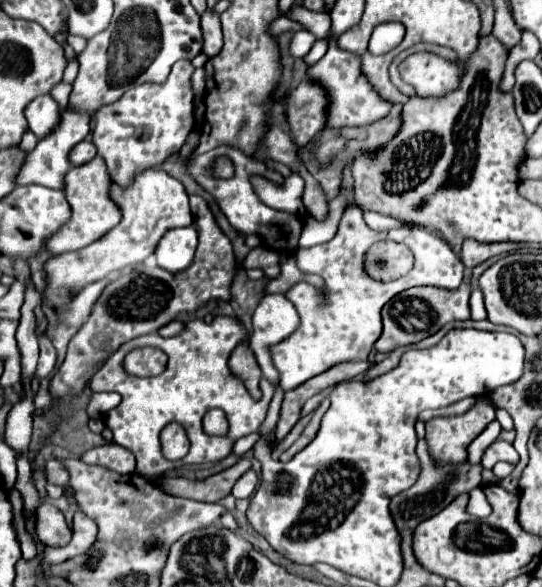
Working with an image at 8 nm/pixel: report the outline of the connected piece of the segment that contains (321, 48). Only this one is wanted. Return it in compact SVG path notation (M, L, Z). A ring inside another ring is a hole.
M319 39L315 45L313 45L313 49L309 51L309 55L305 55L305 61L309 63L309 65L315 65L325 53L327 53L327 41L325 39Z

